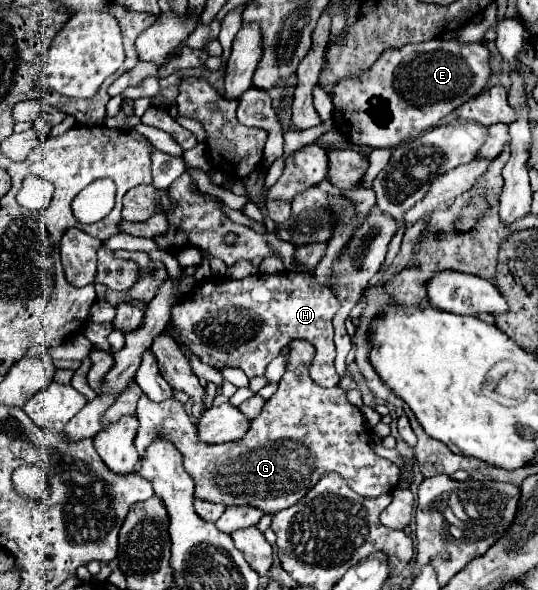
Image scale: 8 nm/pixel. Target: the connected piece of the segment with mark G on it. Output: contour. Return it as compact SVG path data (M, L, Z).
M292 340L288 348L290 348L288 364L282 380L278 382L278 390L274 392L270 400L266 400L264 404L266 410L260 412L250 422L246 436L234 442L216 444L216 446L202 444L196 438L196 424L188 420L182 402L178 402L176 398L164 400L164 402L152 402L148 396L142 396L138 400L138 410L136 410L140 428L134 438L134 446L140 458L144 458L144 452L148 450L148 444L152 444L152 440L158 440L158 438L170 440L176 446L176 450L184 456L184 468L196 484L196 498L214 502L214 504L224 504L224 506L254 506L254 508L260 508L264 514L276 514L296 504L310 488L314 488L314 484L326 472L338 472L346 480L346 484L364 498L378 498L382 494L390 494L398 486L400 468L394 462L380 458L374 452L372 430L368 428L364 414L346 400L344 388L340 386L322 388L310 378L308 368L316 352L312 344L308 344L306 340Z

